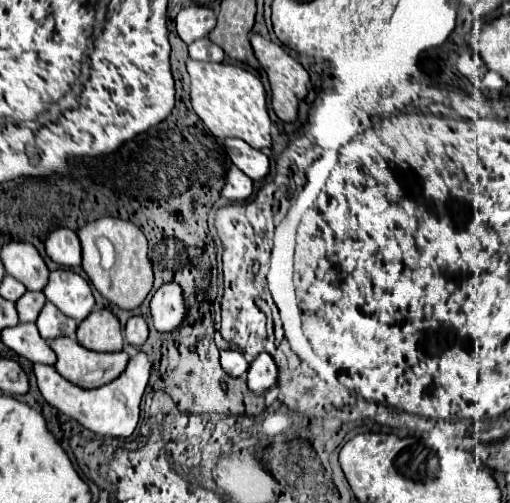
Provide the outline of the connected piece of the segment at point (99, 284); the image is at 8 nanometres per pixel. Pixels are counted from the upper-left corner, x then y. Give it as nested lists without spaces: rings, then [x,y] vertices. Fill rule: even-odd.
[[[98,218],[98,220],[88,222],[82,228],[78,228],[76,234],[80,238],[80,248],[82,248],[82,268],[88,274],[94,288],[108,302],[116,304],[118,308],[124,308],[124,310],[138,308],[144,302],[144,298],[148,296],[148,292],[152,288],[152,280],[154,280],[152,262],[148,256],[148,242],[146,242],[144,234],[140,232],[140,228],[134,226],[132,222],[124,222],[120,218]],[[98,236],[106,236],[116,248],[116,268],[112,268],[112,270],[100,268],[98,248],[94,246],[94,240]]]

